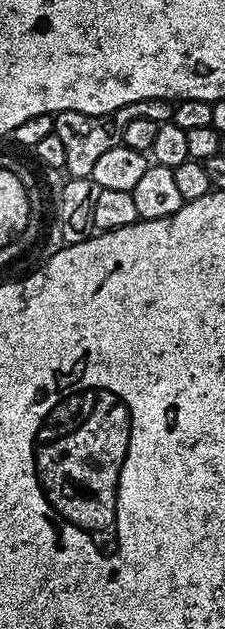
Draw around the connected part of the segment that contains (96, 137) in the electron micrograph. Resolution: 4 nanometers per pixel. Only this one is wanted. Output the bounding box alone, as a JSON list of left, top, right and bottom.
[52,100,174,180]

